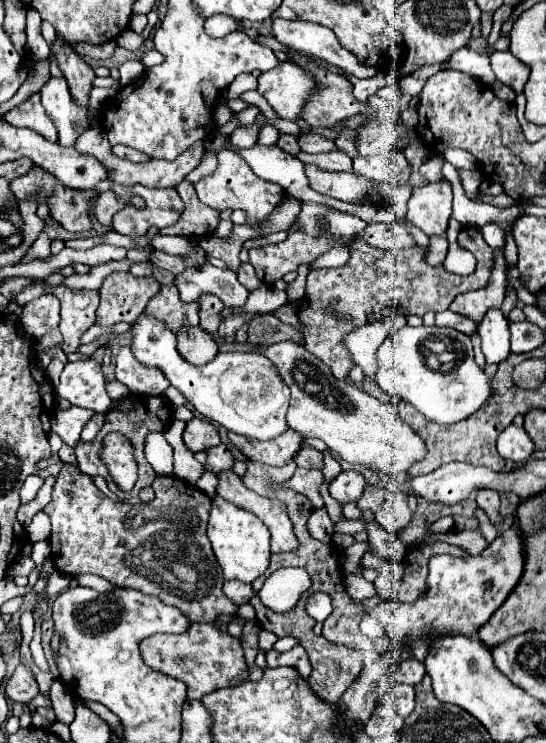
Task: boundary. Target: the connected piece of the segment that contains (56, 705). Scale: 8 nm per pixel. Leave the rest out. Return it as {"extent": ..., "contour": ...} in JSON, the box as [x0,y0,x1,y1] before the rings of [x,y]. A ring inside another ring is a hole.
{"extent":[49,680,75,724],"contour":[[[61,680],[53,682],[49,696],[51,696],[53,712],[55,712],[57,720],[63,724],[71,724],[75,718],[75,704],[73,704],[73,696],[65,690],[65,684]]]}

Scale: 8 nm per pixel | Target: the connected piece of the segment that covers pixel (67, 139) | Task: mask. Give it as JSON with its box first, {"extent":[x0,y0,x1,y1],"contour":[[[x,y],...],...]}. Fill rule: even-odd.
{"extent":[41,78,89,146],"contour":[[[51,78],[41,90],[41,102],[59,130],[59,144],[73,146],[89,126],[89,110],[75,104],[65,78]]]}

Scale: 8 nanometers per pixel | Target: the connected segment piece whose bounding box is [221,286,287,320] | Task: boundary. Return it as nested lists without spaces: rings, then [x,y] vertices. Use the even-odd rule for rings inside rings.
[[[261,286],[253,292],[249,292],[249,298],[247,298],[247,304],[239,310],[231,310],[231,308],[225,308],[221,318],[225,320],[227,316],[231,314],[237,314],[237,312],[259,312],[259,314],[267,314],[267,312],[275,312],[277,308],[281,308],[283,304],[287,304],[287,294],[277,290],[275,286]]]

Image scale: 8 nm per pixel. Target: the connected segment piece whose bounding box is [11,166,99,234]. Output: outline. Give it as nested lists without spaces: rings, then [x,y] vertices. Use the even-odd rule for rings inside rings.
[[[33,166],[29,170],[29,174],[19,176],[11,182],[11,190],[15,194],[17,200],[35,200],[37,204],[47,204],[49,206],[49,214],[69,232],[89,232],[93,228],[93,218],[91,218],[91,200],[95,200],[99,196],[97,188],[89,188],[89,190],[75,190],[75,188],[67,188],[65,184],[61,184],[49,170],[43,170],[41,166]]]

